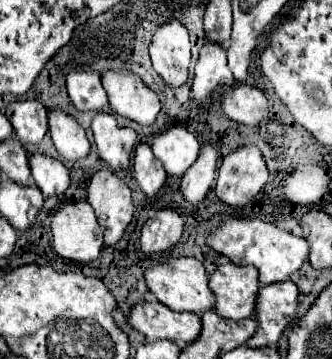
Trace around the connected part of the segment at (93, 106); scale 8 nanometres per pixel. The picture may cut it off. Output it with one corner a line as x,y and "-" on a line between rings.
75,70
67,76
67,92
79,112
101,112
109,100
103,92
101,76
91,70

